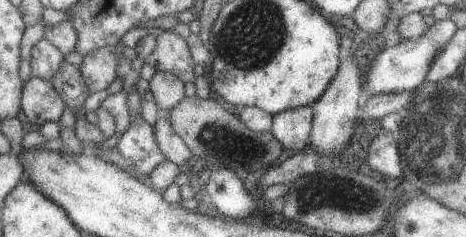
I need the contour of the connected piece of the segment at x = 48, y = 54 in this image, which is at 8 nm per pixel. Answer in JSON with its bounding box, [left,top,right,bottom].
[33,37,67,82]

